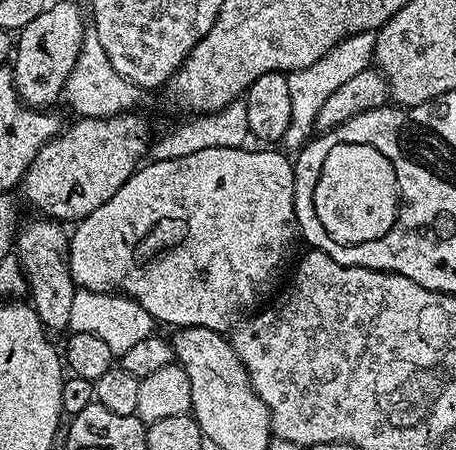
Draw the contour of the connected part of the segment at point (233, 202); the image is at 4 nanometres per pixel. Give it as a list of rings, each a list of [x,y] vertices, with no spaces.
[[[242,146],[204,148],[199,152],[193,152],[192,155],[159,161],[151,160],[140,165],[135,174],[129,176],[129,180],[125,180],[125,184],[121,184],[121,188],[117,188],[117,192],[113,192],[113,196],[109,196],[109,200],[105,200],[105,204],[101,204],[101,208],[97,208],[89,216],[78,219],[77,225],[74,227],[76,230],[70,231],[71,247],[67,263],[76,287],[91,290],[95,294],[126,295],[141,308],[145,308],[145,311],[156,323],[164,322],[165,325],[171,326],[170,328],[196,326],[197,328],[227,332],[240,320],[246,319],[252,312],[258,311],[276,293],[277,287],[280,285],[279,273],[283,270],[283,261],[286,260],[295,238],[297,242],[295,167],[292,159],[278,149],[276,149],[277,151],[275,148],[249,149]]]

